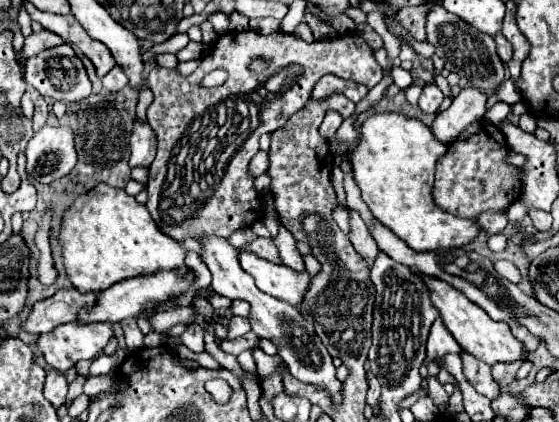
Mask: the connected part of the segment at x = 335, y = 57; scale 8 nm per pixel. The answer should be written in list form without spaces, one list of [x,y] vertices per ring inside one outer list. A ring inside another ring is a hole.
[[[242,31],[242,33],[226,33],[218,39],[212,53],[208,53],[198,69],[184,77],[176,69],[154,67],[148,75],[148,87],[154,93],[154,101],[148,107],[148,123],[156,133],[158,153],[150,167],[148,179],[148,201],[146,207],[158,227],[176,241],[184,241],[184,237],[204,237],[204,235],[218,235],[230,237],[234,231],[250,227],[252,223],[260,221],[264,215],[262,209],[262,195],[254,189],[254,177],[250,175],[250,159],[260,149],[260,135],[272,133],[298,113],[304,103],[310,99],[312,87],[322,75],[336,75],[342,79],[350,79],[354,83],[366,85],[372,89],[382,79],[382,69],[374,59],[374,51],[368,47],[360,35],[338,35],[326,41],[312,41],[306,43],[298,35],[288,33],[272,33],[260,35],[256,31]],[[254,59],[268,61],[268,69],[262,73],[250,71],[250,63]],[[224,67],[230,77],[224,87],[216,87],[216,91],[208,91],[200,87],[200,79],[208,75],[208,71]]]

